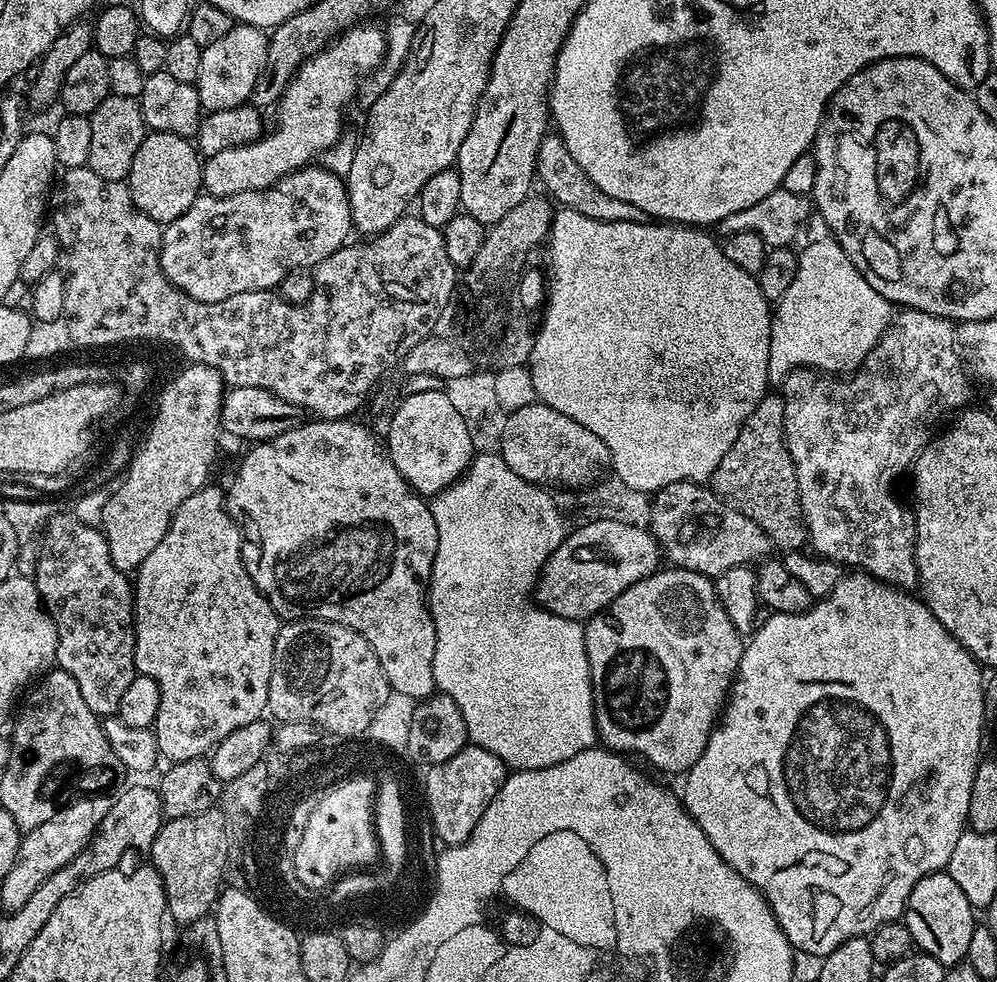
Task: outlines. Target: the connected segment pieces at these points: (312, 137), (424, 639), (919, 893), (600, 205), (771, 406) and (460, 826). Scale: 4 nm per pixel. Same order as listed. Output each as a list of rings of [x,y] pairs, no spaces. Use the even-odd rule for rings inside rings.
[[[365,22],[349,28],[347,32],[337,36],[327,48],[321,48],[318,54],[314,54],[303,64],[292,77],[288,89],[280,98],[276,116],[276,129],[265,131],[259,140],[250,142],[246,146],[237,148],[224,148],[222,154],[214,154],[203,161],[204,178],[202,188],[209,196],[229,196],[230,194],[242,194],[250,190],[262,190],[276,184],[282,177],[296,172],[299,168],[307,168],[312,160],[319,157],[325,150],[335,146],[340,137],[345,135],[344,111],[348,103],[357,99],[357,89],[362,78],[371,75],[376,68],[383,63],[388,43],[385,40],[385,29],[375,28],[372,22]]]
[[[309,419],[301,422],[294,430],[286,430],[286,434],[278,434],[273,440],[262,440],[251,445],[252,448],[240,460],[240,469],[232,480],[232,485],[226,488],[226,507],[228,513],[240,525],[240,531],[244,537],[242,546],[242,558],[248,571],[248,576],[254,582],[254,586],[270,602],[277,616],[291,622],[301,618],[309,620],[329,620],[338,622],[366,638],[378,654],[378,662],[388,679],[388,686],[392,692],[404,694],[408,701],[419,702],[433,695],[437,691],[434,678],[434,646],[436,645],[436,631],[434,630],[434,618],[428,609],[428,583],[432,577],[434,558],[438,550],[438,526],[434,522],[434,514],[429,501],[415,492],[405,482],[398,466],[388,453],[388,445],[380,440],[368,428],[355,424],[355,419],[342,420]]]
[[[945,870],[922,878],[914,890],[910,890],[902,922],[910,930],[913,945],[919,951],[934,957],[940,964],[951,966],[961,963],[967,957],[970,934],[974,934],[978,926],[978,916],[970,901],[962,894],[961,887]]]
[[[545,135],[538,150],[536,171],[539,183],[541,180],[552,191],[551,199],[557,205],[573,208],[590,218],[598,218],[602,222],[645,222],[646,220],[644,212],[638,210],[638,206],[630,206],[618,198],[610,198],[610,194],[606,194],[602,190],[598,190],[598,186],[594,186],[594,182],[590,182],[586,170],[582,170],[582,166],[578,166],[578,162],[574,162],[574,158],[570,158],[570,150],[566,150],[564,141],[560,139],[559,135]]]
[[[766,394],[754,406],[750,418],[742,426],[738,438],[734,438],[734,446],[722,454],[722,462],[714,470],[710,487],[725,504],[738,509],[750,522],[758,522],[770,538],[773,549],[781,553],[799,552],[809,543],[808,524],[804,521],[804,507],[800,504],[800,491],[796,481],[796,471],[790,458],[790,450],[784,441],[784,398],[783,395]]]
[[[465,746],[458,754],[454,754],[454,758],[431,765],[427,772],[422,797],[432,804],[436,827],[439,829],[435,839],[444,846],[466,842],[477,828],[478,818],[486,814],[486,806],[494,802],[494,794],[498,794],[504,784],[506,766],[497,756],[490,754],[490,750]]]

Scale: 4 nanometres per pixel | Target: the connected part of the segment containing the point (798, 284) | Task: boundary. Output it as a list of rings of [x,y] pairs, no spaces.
[[[835,238],[827,239],[816,240],[813,244],[806,245],[804,249],[799,249],[798,270],[794,274],[794,282],[790,282],[786,294],[782,294],[782,298],[775,301],[772,313],[772,329],[770,330],[769,381],[776,382],[776,379],[779,381],[781,378],[787,377],[793,370],[802,368],[810,368],[821,374],[851,374],[864,363],[865,358],[870,354],[870,350],[880,341],[882,334],[894,319],[894,305],[885,296],[878,294],[878,290],[874,290],[874,286],[870,286],[870,282],[866,282],[866,278],[860,273],[858,266],[854,266],[854,262],[850,262],[846,250],[842,250],[842,246]]]

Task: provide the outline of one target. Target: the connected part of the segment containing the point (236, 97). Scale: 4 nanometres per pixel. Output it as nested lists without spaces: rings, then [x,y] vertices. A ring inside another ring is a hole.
[[[236,22],[230,34],[203,48],[202,67],[198,70],[195,85],[200,95],[200,105],[204,109],[208,112],[230,110],[251,101],[254,82],[258,82],[258,74],[262,74],[266,66],[268,37],[269,33],[265,29]]]

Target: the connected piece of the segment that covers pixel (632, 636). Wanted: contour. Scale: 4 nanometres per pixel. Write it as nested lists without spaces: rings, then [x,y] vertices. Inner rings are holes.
[[[675,566],[661,567],[654,574],[634,582],[614,600],[609,608],[599,612],[597,616],[584,624],[586,638],[586,656],[590,662],[590,678],[592,679],[592,697],[594,698],[594,714],[596,715],[596,735],[603,747],[621,754],[637,752],[645,756],[656,768],[664,772],[687,773],[689,768],[702,758],[702,750],[706,750],[706,742],[710,738],[724,710],[732,681],[740,665],[744,653],[745,641],[742,634],[730,622],[730,614],[726,614],[724,604],[718,598],[715,583],[709,577],[698,574],[694,570],[686,570]]]

